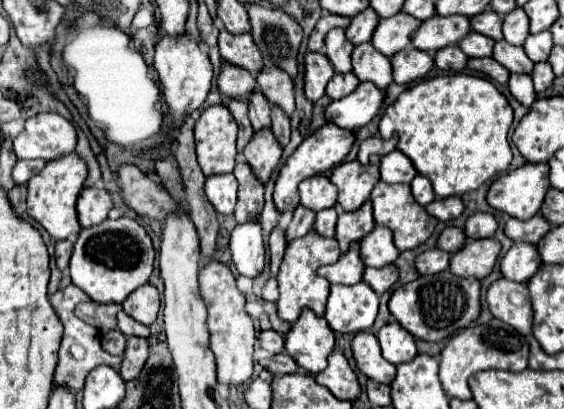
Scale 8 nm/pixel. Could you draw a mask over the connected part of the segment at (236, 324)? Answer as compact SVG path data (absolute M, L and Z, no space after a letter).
M211 260L209 264L205 264L201 268L199 286L201 286L203 300L207 304L207 310L209 310L209 318L207 318L207 328L211 334L209 348L215 354L217 380L221 384L229 384L229 386L231 384L243 384L253 374L253 346L255 346L253 320L243 310L245 296L237 290L233 272L217 260Z

